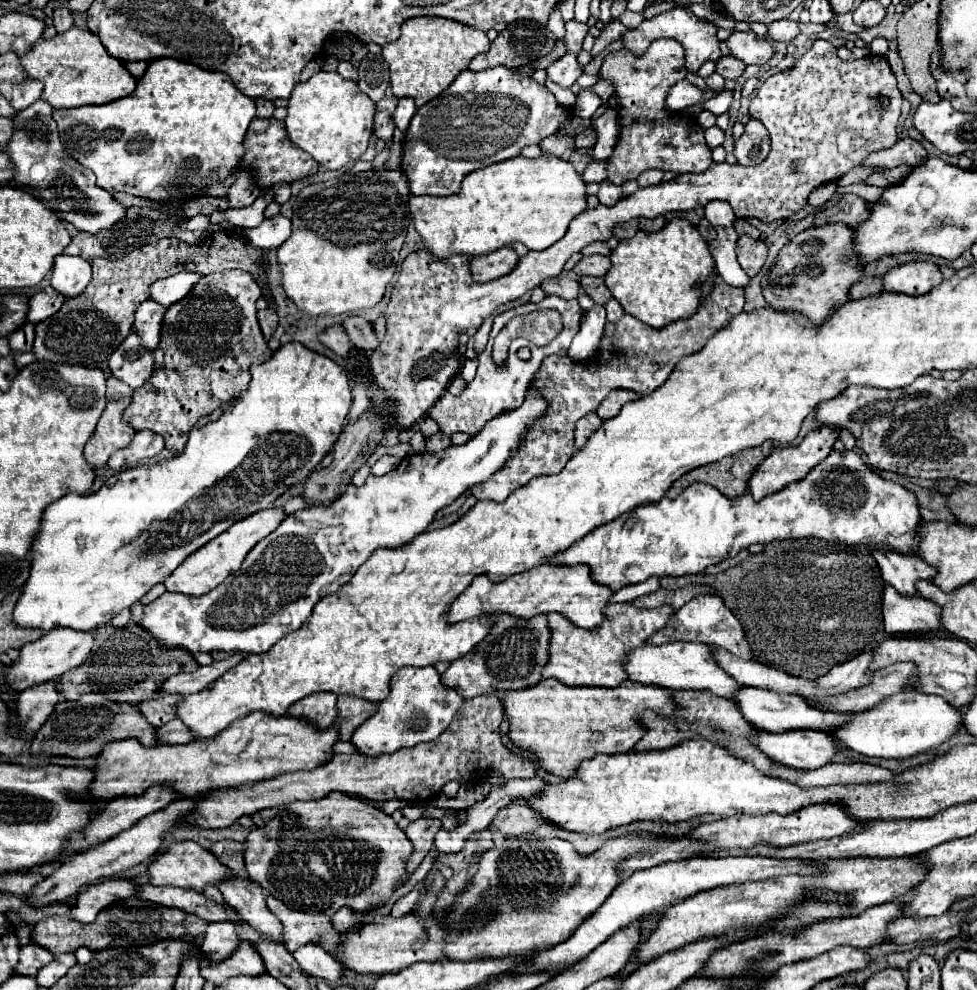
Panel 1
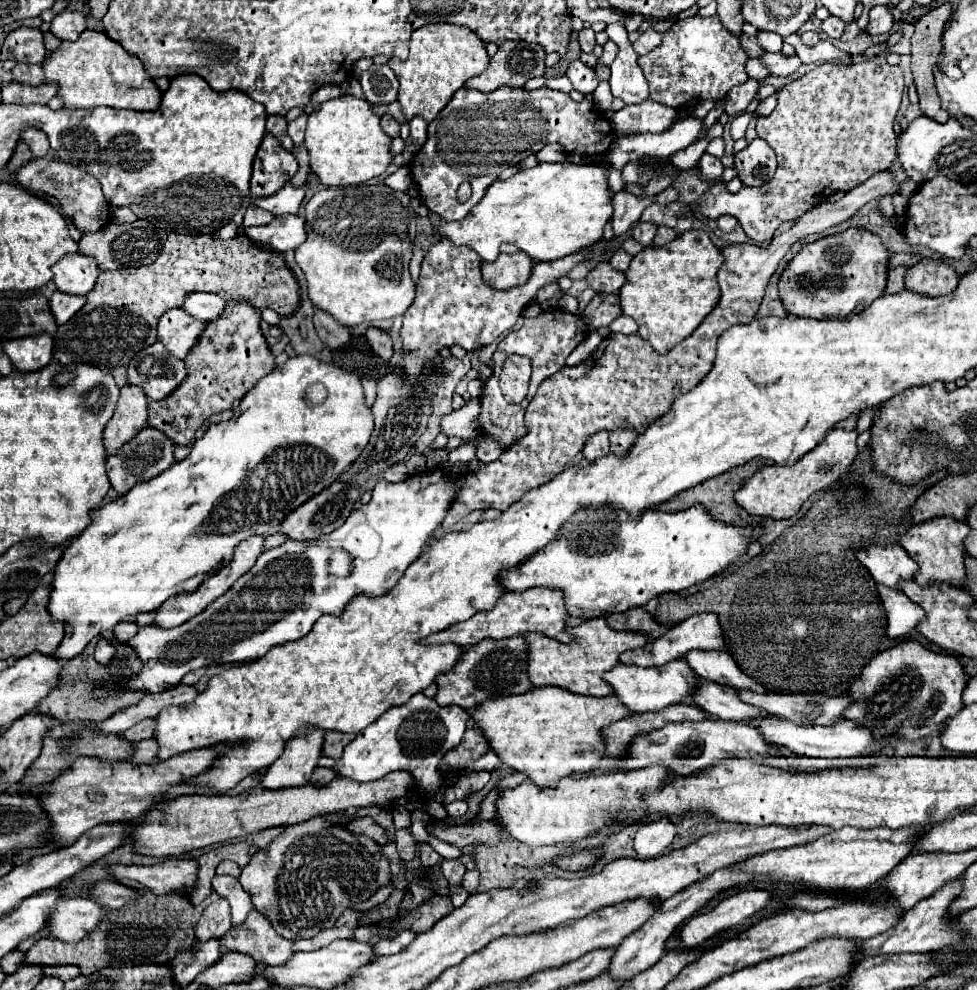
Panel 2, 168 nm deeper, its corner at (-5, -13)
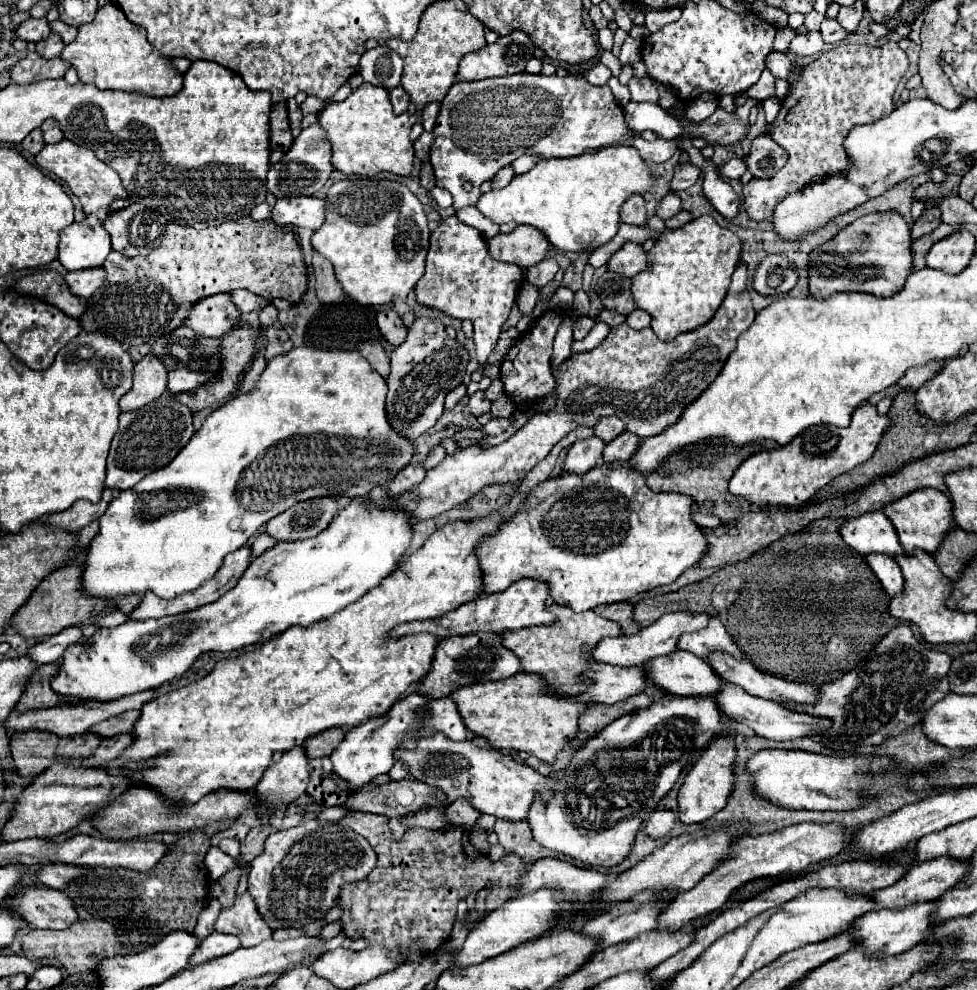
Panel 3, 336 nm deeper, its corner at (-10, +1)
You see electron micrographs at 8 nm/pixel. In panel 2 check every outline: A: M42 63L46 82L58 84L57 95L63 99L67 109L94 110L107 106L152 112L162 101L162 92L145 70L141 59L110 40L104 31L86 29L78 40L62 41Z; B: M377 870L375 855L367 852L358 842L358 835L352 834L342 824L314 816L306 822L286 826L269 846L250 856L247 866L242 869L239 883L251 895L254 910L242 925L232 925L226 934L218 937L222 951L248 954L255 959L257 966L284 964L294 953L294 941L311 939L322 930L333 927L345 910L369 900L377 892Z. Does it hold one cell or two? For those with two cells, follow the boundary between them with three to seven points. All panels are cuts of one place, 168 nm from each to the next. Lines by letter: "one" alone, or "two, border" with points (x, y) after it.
A: one
B: two, border (254, 910), (257, 909), (263, 914), (279, 934), (293, 941)

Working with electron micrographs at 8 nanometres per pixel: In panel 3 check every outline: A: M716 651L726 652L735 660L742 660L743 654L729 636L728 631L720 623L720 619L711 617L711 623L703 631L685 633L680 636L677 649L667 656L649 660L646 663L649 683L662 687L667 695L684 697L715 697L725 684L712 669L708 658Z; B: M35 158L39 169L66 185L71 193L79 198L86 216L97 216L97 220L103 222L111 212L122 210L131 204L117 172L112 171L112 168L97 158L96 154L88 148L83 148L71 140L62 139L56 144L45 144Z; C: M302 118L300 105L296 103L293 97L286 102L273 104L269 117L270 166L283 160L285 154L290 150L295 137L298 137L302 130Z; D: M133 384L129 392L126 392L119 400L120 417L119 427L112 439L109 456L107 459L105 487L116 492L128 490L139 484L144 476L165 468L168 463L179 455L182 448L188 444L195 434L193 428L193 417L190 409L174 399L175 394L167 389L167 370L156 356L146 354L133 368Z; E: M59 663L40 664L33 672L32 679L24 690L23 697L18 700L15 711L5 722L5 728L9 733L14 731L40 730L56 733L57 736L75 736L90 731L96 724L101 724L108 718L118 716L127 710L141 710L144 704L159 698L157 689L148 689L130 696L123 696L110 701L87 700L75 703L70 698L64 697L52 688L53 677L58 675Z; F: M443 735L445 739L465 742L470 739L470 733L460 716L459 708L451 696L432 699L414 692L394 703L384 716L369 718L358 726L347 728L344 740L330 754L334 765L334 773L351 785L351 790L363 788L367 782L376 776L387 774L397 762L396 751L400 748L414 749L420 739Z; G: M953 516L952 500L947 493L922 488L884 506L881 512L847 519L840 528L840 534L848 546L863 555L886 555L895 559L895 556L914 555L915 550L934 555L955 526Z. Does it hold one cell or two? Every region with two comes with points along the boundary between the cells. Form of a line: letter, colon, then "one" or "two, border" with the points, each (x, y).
A: two, border (677, 649), (684, 649), (707, 661)
B: one
C: two, border (285, 102), (288, 127), (294, 137)
D: two, border (166, 388), (157, 398), (150, 402), (135, 410), (121, 413)
E: two, border (72, 702), (23, 712), (15, 711)
F: one
G: two, border (883, 510), (883, 513), (895, 529), (905, 554)

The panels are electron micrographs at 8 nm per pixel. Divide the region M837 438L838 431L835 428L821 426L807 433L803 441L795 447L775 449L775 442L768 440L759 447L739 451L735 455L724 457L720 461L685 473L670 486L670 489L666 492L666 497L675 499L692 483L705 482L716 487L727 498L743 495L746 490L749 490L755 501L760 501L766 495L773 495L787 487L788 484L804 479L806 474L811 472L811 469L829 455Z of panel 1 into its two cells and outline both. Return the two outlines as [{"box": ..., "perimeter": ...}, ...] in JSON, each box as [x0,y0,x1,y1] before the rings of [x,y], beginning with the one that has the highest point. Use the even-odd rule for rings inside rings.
[{"box":[747,426,838,501],"perimeter":[[[821,426],[805,435],[803,441],[795,447],[775,449],[758,466],[752,477],[748,480],[747,490],[750,491],[755,501],[762,500],[766,495],[773,495],[787,487],[790,483],[796,483],[806,477],[815,466],[821,463],[833,450],[833,445],[837,441],[838,431],[830,426]]]},{"box":[666,440,775,499],"perimeter":[[[768,440],[759,447],[751,447],[715,463],[693,469],[679,477],[670,486],[666,497],[675,499],[686,487],[696,482],[709,483],[727,498],[743,495],[754,470],[770,455],[773,448],[775,448],[775,442]]]}]

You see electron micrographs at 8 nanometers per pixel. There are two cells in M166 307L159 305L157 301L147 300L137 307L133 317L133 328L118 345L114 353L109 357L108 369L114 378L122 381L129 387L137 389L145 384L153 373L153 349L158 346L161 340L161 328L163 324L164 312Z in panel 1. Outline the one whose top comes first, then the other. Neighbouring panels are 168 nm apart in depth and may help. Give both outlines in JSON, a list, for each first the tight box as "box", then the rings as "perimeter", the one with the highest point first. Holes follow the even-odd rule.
[{"box":[131,300,166,350],"perimeter":[[[147,300],[137,307],[131,332],[137,333],[143,349],[153,350],[161,340],[161,328],[166,307]]]},{"box":[107,332,153,389],"perimeter":[[[130,332],[107,362],[114,378],[137,389],[153,373],[153,350],[143,349],[137,333]]]}]

